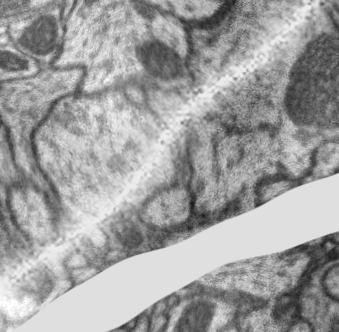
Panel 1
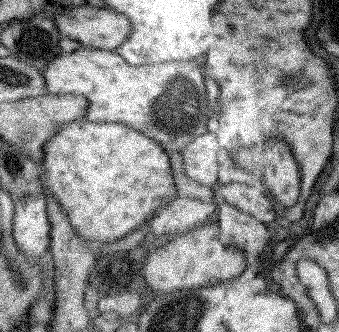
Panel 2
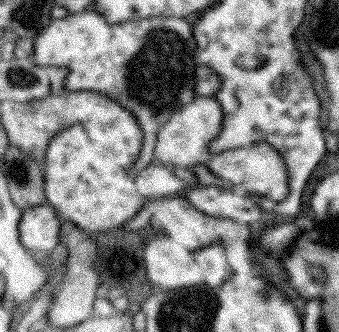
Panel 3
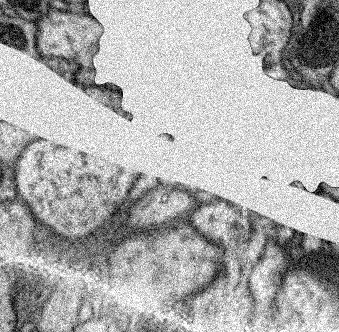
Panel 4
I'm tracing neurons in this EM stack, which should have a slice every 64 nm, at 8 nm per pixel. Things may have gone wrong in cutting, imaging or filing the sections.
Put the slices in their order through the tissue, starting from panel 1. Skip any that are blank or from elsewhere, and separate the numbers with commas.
1, 2, 3, 4

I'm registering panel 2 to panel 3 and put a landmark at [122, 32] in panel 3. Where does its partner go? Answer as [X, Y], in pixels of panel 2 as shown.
[139, 76]

